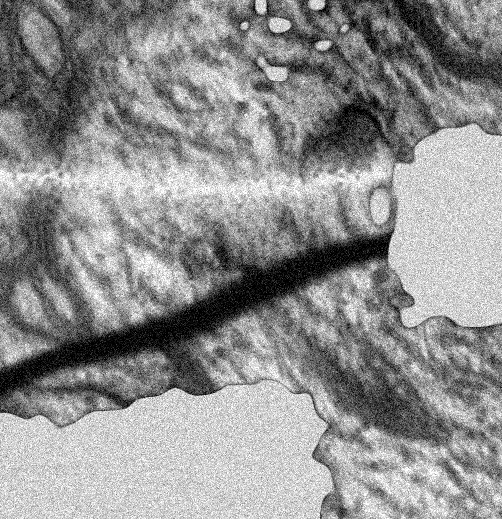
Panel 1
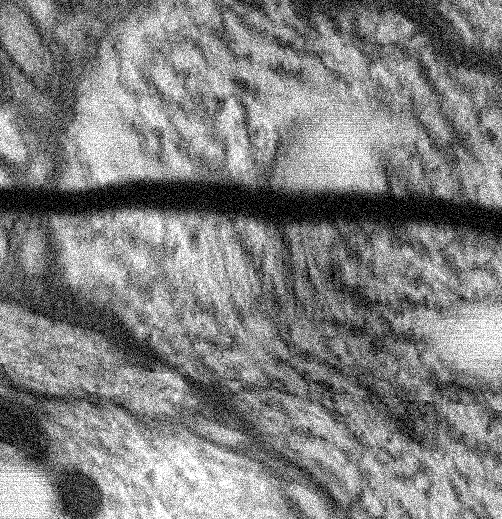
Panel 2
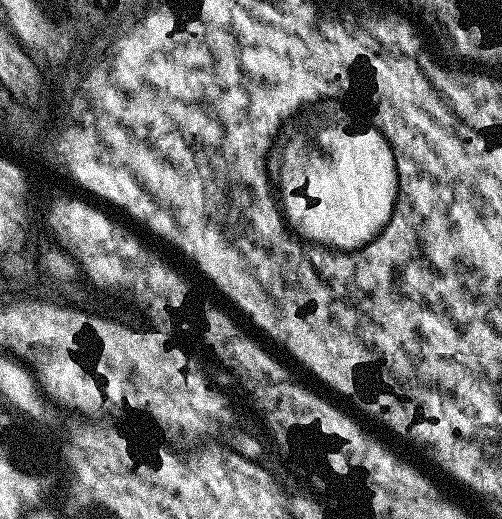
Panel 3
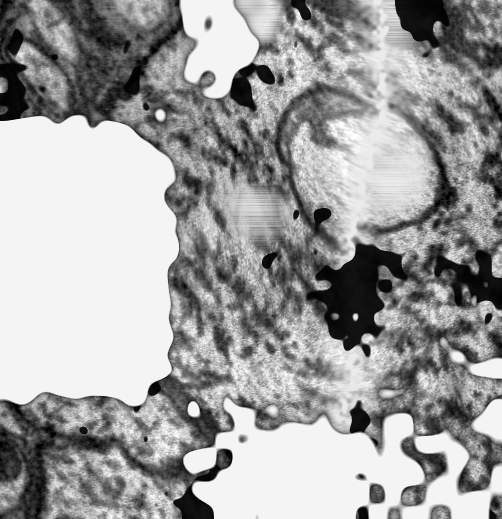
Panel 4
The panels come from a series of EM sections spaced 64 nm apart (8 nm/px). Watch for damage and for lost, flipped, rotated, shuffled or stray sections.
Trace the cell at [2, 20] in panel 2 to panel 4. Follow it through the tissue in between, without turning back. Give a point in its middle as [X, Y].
[45, 76]

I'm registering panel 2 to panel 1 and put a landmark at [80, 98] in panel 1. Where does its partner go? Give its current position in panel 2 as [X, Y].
[63, 93]

